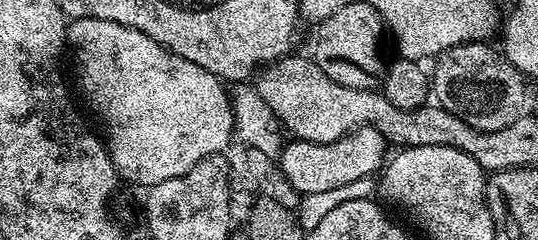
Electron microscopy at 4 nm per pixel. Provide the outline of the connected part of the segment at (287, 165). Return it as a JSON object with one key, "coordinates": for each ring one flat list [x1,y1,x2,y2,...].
{"coordinates":[[360,126,341,140,329,144,291,140,284,145,283,153,277,159,277,166,283,169,283,178,297,190,298,195,332,191,343,184,350,184,358,177,378,175,388,161,388,139,377,127]]}

